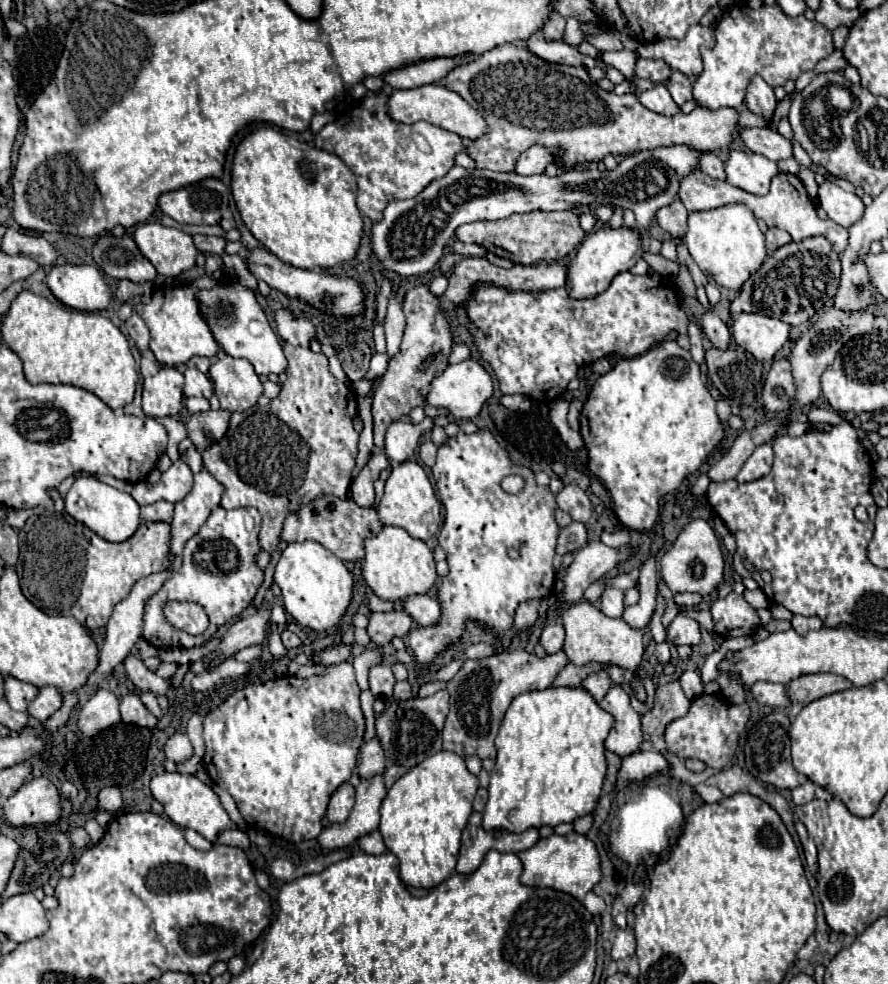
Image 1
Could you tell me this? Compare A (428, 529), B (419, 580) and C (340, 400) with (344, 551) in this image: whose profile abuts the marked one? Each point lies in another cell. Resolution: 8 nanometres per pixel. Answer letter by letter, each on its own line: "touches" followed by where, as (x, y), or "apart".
A: touches (378, 517)
B: touches (370, 537)
C: touches (307, 503)

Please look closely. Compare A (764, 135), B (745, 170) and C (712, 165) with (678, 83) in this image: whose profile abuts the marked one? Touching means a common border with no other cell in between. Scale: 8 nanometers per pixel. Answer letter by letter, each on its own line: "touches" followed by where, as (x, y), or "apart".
A: apart
B: apart
C: apart

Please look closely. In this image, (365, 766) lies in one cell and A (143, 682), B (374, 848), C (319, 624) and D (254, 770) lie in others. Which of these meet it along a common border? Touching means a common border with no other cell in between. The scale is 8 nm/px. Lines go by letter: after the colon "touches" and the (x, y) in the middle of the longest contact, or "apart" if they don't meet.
A: apart
B: apart
C: apart
D: touches (358, 756)

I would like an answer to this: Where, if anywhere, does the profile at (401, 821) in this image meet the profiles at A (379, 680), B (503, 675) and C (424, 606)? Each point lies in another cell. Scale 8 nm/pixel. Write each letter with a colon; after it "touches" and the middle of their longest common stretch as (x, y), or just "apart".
A: apart
B: touches (454, 752)
C: apart

